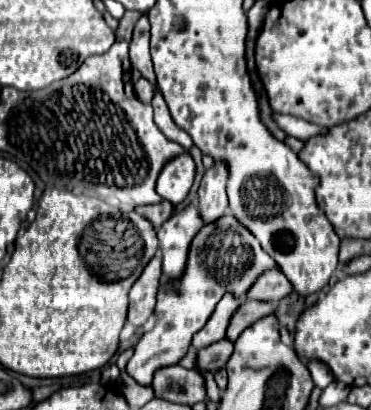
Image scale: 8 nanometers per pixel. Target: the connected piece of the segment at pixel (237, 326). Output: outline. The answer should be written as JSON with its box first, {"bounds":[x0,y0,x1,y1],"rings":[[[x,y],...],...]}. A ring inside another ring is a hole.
{"bounds":[226,299,274,341],"rings":[[[254,299],[246,301],[246,303],[240,305],[240,309],[236,309],[236,313],[232,315],[232,321],[230,321],[228,329],[226,329],[226,339],[228,339],[228,341],[236,341],[238,335],[240,335],[248,325],[252,325],[254,321],[258,321],[260,317],[264,317],[264,315],[268,315],[268,313],[272,313],[272,311],[274,311],[274,305],[270,305],[270,303],[262,303],[262,301],[254,301]]]}

